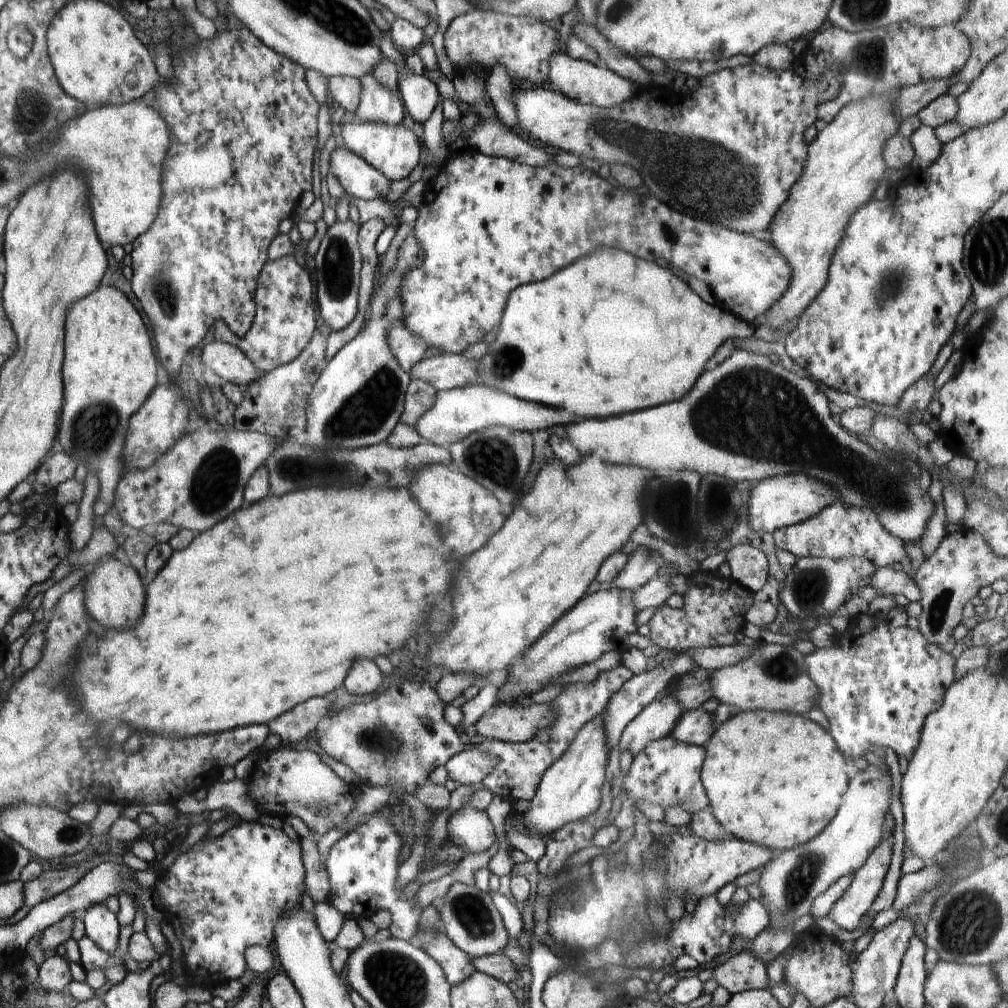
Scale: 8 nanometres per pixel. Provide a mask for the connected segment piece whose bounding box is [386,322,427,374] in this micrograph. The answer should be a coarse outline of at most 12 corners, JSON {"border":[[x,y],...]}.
{"border":[[400,322],[386,344],[406,374],[424,358],[424,340]]}

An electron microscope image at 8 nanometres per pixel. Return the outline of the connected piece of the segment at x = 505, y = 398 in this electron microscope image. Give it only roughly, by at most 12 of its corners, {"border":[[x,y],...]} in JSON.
{"border":[[476,385],[437,391],[415,428],[446,448],[486,427],[566,426],[560,408]]}

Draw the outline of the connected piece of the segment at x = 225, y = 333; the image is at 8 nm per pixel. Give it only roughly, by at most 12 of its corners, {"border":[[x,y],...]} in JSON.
{"border":[[299,255],[266,261],[244,336],[215,340],[267,373],[317,330],[315,287]]}

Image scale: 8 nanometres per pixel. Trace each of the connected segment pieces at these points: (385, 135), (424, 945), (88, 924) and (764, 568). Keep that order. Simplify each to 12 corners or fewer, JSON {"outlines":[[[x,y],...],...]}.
{"outlines":[[[400,123],[341,124],[344,147],[390,182],[410,181],[424,151]],[[441,922],[416,945],[440,964],[451,986],[474,974],[471,958],[446,936]],[[108,903],[80,915],[86,936],[109,955],[120,940],[120,924]],[[737,543],[726,552],[731,578],[751,593],[768,580],[758,548]]]}

